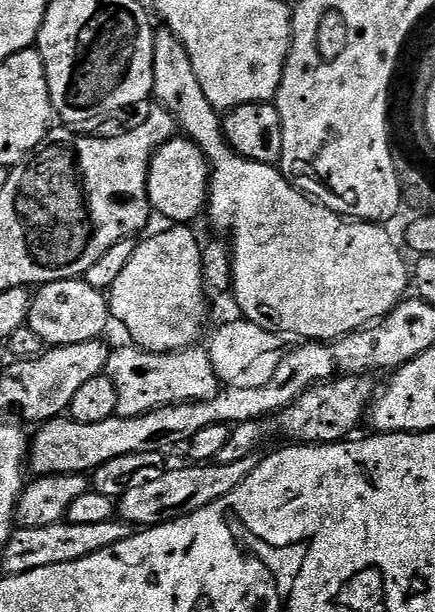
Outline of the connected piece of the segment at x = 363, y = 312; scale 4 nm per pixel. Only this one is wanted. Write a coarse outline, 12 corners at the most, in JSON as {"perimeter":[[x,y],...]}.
{"perimeter":[[179,37],[152,98],[209,162],[232,298],[277,335],[332,343],[385,318],[411,267],[231,149]]}

